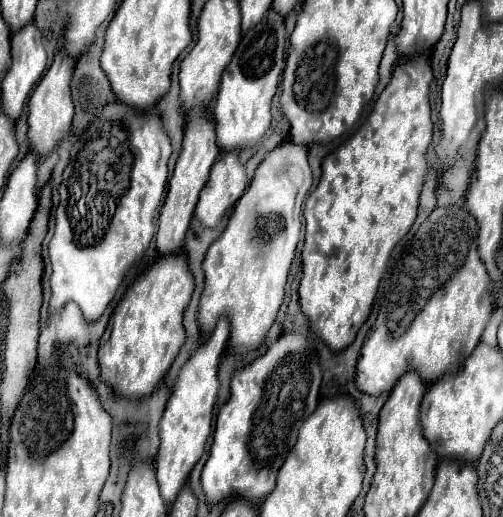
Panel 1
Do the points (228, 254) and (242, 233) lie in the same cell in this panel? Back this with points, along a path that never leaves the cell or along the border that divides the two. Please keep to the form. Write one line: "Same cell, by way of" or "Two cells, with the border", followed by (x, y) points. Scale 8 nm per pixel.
Same cell, by way of (232, 254)

